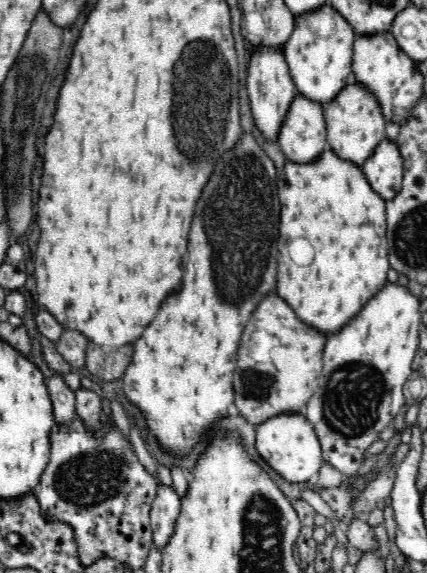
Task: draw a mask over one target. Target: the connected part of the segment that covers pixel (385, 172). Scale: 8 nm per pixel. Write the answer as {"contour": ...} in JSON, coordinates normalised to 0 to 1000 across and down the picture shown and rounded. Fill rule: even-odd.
{"contour":[[[906,241],[895,246],[845,295],[876,337],[902,354],[923,351],[941,333],[944,279],[925,248]]]}

